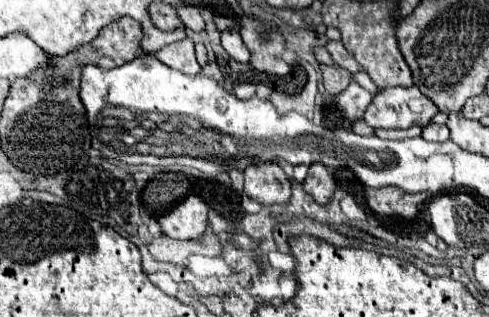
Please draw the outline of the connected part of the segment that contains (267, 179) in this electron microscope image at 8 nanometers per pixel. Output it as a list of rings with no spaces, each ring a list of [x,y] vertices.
[[[276,162],[250,164],[244,170],[244,194],[260,204],[282,204],[290,200],[290,180]]]

